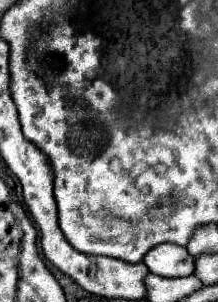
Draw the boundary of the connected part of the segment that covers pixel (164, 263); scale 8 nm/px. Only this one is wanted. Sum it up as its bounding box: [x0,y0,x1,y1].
[143,243,195,277]

